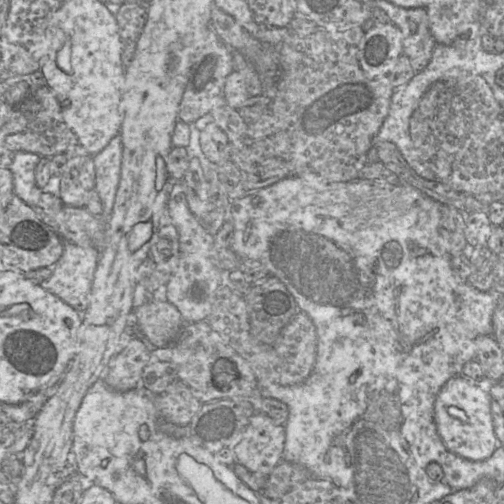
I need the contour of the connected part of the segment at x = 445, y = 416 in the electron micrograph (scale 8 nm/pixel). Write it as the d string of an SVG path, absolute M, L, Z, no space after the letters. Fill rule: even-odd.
M463 375L452 377L442 387L435 401L434 418L438 434L445 446L458 456L482 461L491 457L499 446L486 387Z

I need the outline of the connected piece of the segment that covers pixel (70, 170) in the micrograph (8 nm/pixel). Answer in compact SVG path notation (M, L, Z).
M80 145L70 147L60 177L60 199L65 205L84 208L95 190L96 172L93 156Z

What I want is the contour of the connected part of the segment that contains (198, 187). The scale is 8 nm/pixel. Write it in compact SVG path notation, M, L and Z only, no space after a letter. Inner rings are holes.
M208 113L195 123L189 124L190 143L186 148L191 165L183 178L186 184L187 205L191 213L201 222L214 209L214 205L210 200L210 187L205 180L200 163L200 156L205 156L200 146L200 132L213 121L211 113Z

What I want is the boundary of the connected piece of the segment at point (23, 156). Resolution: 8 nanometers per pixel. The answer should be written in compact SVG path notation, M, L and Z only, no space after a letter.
M15 152L9 166L13 175L14 194L30 207L38 205L42 193L35 182L35 169L41 158L35 153Z

